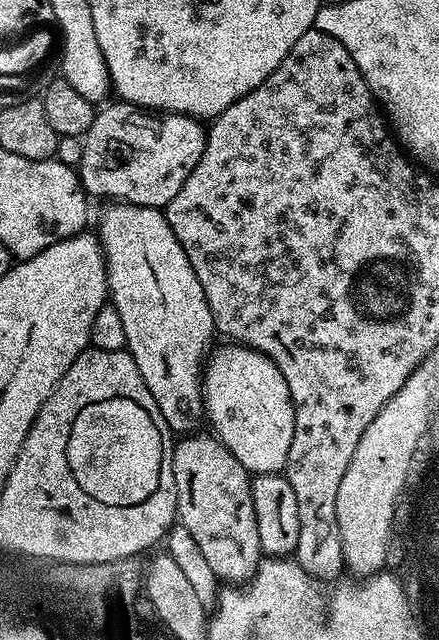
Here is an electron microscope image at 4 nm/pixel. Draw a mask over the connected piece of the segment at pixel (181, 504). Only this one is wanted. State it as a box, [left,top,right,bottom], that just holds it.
[173,433,262,582]

